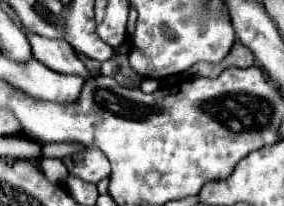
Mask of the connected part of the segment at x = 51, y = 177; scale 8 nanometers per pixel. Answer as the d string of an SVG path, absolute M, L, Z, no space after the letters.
M43 158L41 160L41 169L50 182L54 184L64 184L69 172L63 162L56 158Z

